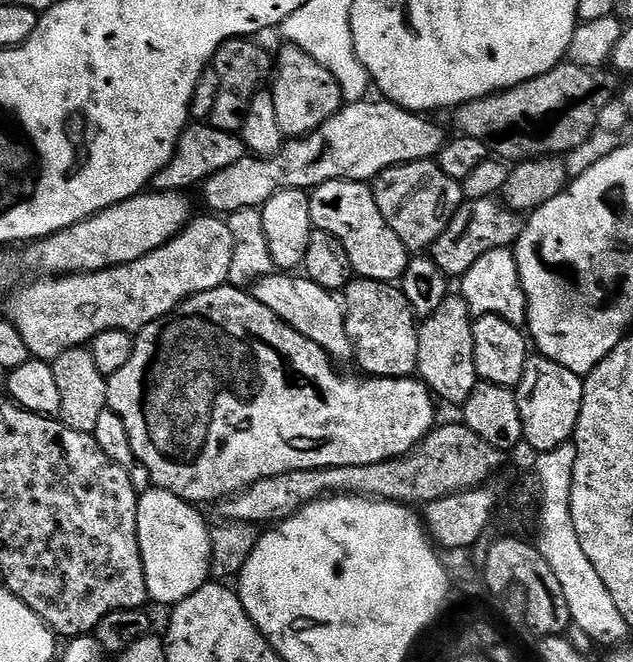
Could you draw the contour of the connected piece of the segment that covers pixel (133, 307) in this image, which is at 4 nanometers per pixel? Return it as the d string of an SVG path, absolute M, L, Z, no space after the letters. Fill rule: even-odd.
M204 214L204 217L193 219L184 231L178 233L175 238L168 240L160 248L154 249L150 254L146 254L142 258L138 258L138 262L130 262L123 264L117 268L107 268L101 272L81 272L74 276L44 276L36 278L33 284L28 284L25 288L20 288L8 300L8 312L6 318L18 330L18 334L22 334L22 339L26 342L29 353L37 360L53 361L58 358L58 354L62 354L71 348L78 348L87 345L98 334L102 334L106 330L118 330L121 328L124 332L137 333L141 328L145 328L150 322L162 319L166 314L170 314L185 300L189 300L192 296L202 294L206 290L214 290L221 287L227 281L231 268L231 256L234 254L234 239L230 234L230 226L227 219L217 218L212 214Z

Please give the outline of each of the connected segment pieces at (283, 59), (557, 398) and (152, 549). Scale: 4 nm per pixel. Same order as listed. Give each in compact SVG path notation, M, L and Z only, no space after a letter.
M285 43L283 47L280 53L275 53L276 77L270 85L274 110L278 110L278 126L282 126L284 135L288 138L309 136L341 108L345 103L344 95L334 74L330 74L326 66L314 62L314 58L310 58L310 54L306 54L298 46Z
M529 355L526 370L522 370L522 378L514 391L518 410L522 413L524 444L532 447L533 453L549 452L575 437L578 418L582 414L584 380L574 374L574 370L566 370L566 366L558 366L558 362L545 356Z
M148 488L138 496L138 546L146 574L146 590L154 605L174 606L194 590L209 583L212 570L210 524L204 521L199 507L178 498L165 488Z

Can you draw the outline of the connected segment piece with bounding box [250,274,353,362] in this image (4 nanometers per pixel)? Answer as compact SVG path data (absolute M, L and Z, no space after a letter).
M271 274L253 283L250 291L254 299L262 302L262 306L274 310L279 320L298 330L298 334L310 338L310 342L318 342L333 361L353 359L352 344L344 325L343 303L333 293L318 286L318 282L303 274Z

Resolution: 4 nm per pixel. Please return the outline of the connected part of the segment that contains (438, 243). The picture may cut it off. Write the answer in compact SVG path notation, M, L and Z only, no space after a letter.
M499 199L465 200L446 230L442 230L439 238L432 243L432 261L438 266L438 270L442 270L444 276L463 278L470 266L474 266L474 262L482 258L482 254L490 254L490 250L499 248L512 248L522 234L525 223L525 217L521 213L508 208Z

